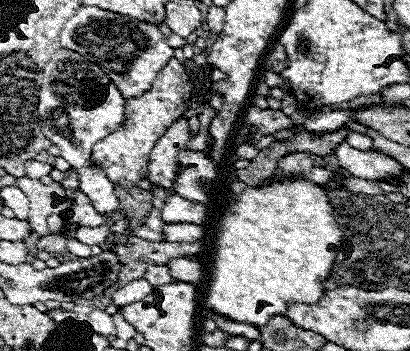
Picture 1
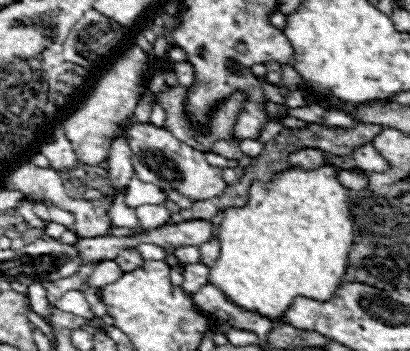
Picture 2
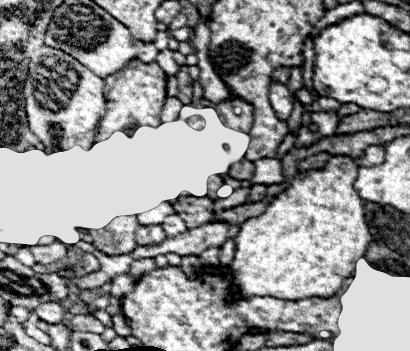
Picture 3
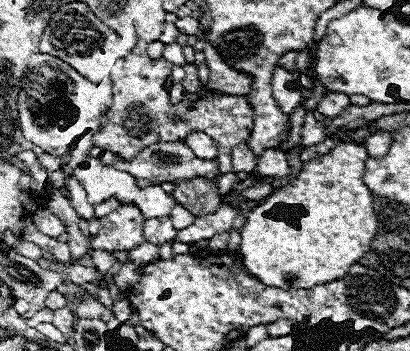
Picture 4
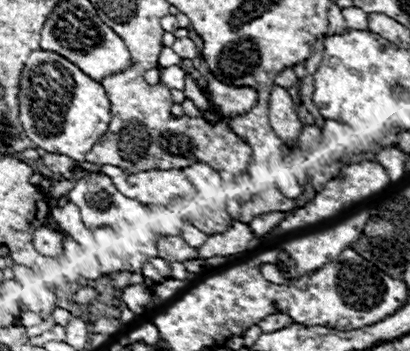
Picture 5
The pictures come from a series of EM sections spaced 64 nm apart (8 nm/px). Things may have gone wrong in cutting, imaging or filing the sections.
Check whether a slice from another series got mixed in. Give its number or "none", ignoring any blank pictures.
none

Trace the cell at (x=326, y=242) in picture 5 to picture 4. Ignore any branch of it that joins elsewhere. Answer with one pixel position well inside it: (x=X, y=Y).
(x=310, y=233)

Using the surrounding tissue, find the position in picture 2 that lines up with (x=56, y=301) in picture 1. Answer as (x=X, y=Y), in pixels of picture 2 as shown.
(x=23, y=281)

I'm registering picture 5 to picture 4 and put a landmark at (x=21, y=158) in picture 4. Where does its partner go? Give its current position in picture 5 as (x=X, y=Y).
(x=24, y=161)

